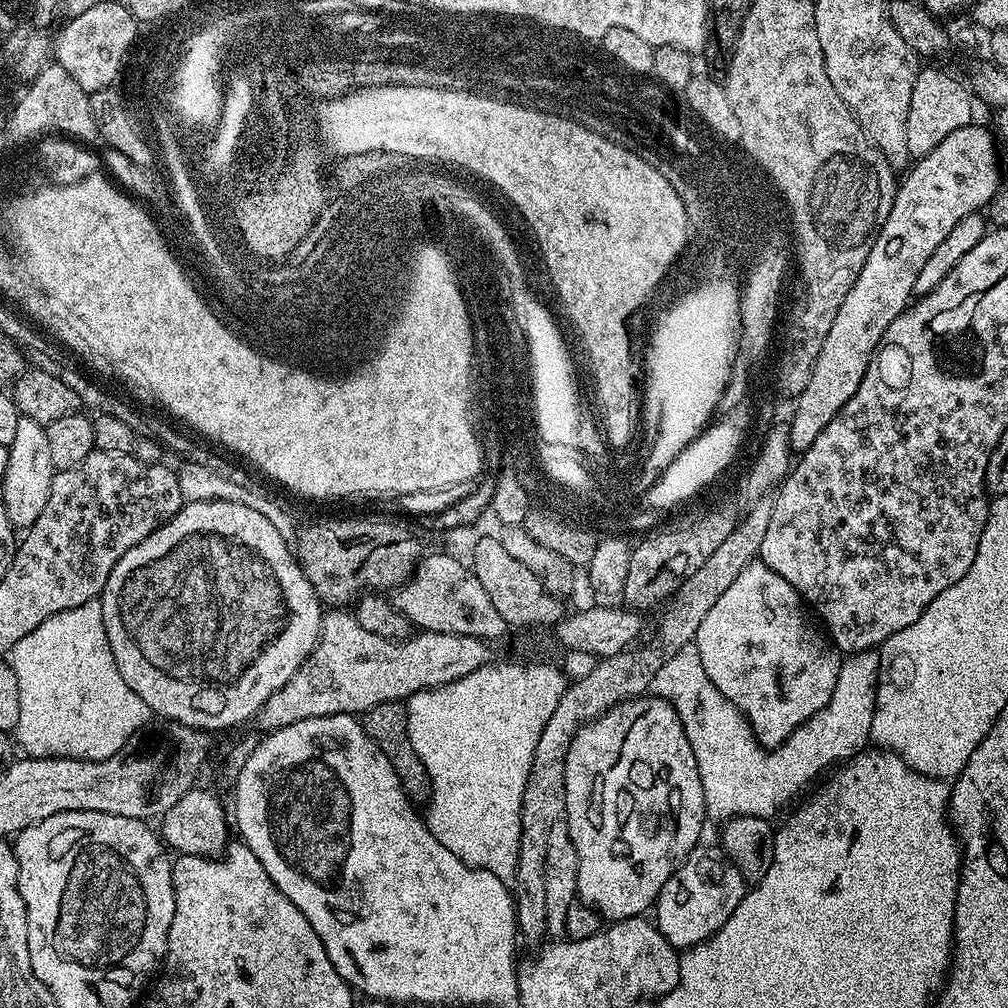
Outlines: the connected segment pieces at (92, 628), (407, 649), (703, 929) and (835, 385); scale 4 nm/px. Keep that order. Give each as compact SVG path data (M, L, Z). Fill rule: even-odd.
M99 599L90 602L82 602L82 606L74 606L74 610L66 610L62 614L54 614L50 618L46 618L46 622L42 622L42 626L38 626L34 630L30 630L30 634L26 634L26 638L22 638L12 648L10 653L10 665L18 680L18 697L21 699L21 717L18 718L18 744L21 749L24 748L29 757L37 756L69 756L75 760L105 760L114 755L115 752L125 751L128 739L137 735L135 726L141 720L142 714L148 712L146 702L142 702L142 698L138 698L138 694L134 694L134 690L130 690L130 686L126 686L126 682L122 678L122 674L118 670L118 662L114 662L114 654L110 650L110 642L106 634L106 626L102 618L102 606Z
M328 610L323 613L320 637L314 650L306 662L298 666L294 678L256 711L254 724L261 733L267 734L282 730L282 726L294 726L294 722L306 718L363 714L382 702L404 702L415 692L441 688L484 668L493 659L488 648L491 647L487 640L427 630L406 640L382 638L364 629L351 611Z
M698 846L680 863L676 873L662 886L660 897L654 905L654 923L677 950L697 948L712 936L717 935L726 926L730 914L738 910L742 898L746 894L746 882L734 866L732 859L723 848Z
M979 122L962 126L954 130L954 134L942 138L942 142L938 142L938 146L930 150L930 154L919 157L903 173L896 189L894 206L890 206L890 214L880 228L862 270L858 270L854 286L850 286L850 294L842 298L842 306L838 306L838 314L834 314L834 322L826 333L826 342L822 342L822 350L818 350L810 382L806 382L806 390L802 390L802 394L795 397L796 413L793 414L792 420L787 421L793 453L802 454L810 446L814 446L814 438L818 438L818 434L822 434L822 430L830 426L838 410L842 410L842 406L846 406L846 402L854 398L890 322L901 316L913 299L914 282L918 282L918 273L922 271L926 258L934 254L934 249L942 243L942 238L946 238L946 234L950 234L950 230L954 230L954 226L958 226L962 218L987 209L996 193L1000 191L1002 177L1000 160L996 157L998 140L989 129L988 132Z

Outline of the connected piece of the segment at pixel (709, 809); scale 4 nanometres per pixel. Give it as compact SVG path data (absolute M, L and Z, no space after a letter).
M695 643L687 644L654 678L651 691L669 700L686 730L686 738L694 750L694 758L698 762L698 770L702 778L705 811L712 819L719 821L740 817L774 816L790 798L794 797L812 778L824 771L834 762L838 762L853 754L854 750L868 744L873 726L873 703L876 700L876 678L880 671L880 655L877 651L853 653L840 665L838 685L830 702L813 718L808 719L791 734L786 742L775 749L764 749L753 734L752 725L739 710L731 704L706 678L706 670L702 670L702 658L698 658Z

